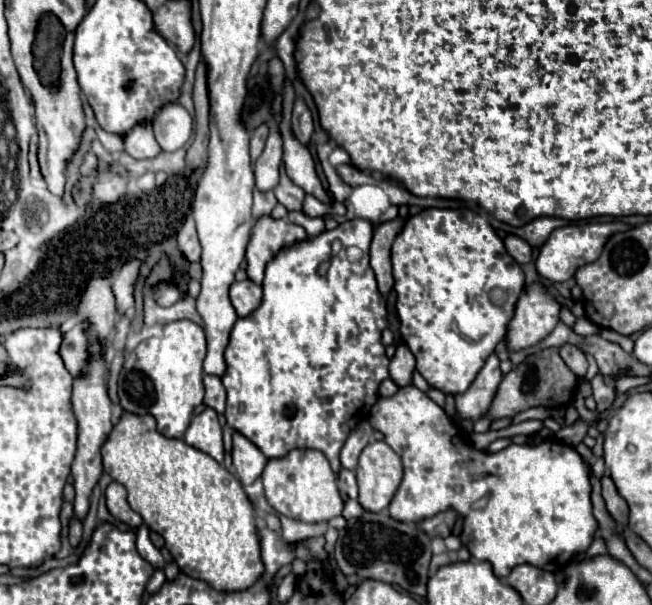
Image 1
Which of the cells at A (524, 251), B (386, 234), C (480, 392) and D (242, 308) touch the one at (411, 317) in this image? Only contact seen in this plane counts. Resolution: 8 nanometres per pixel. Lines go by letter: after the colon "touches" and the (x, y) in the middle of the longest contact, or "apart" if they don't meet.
A: touches (510, 254)
B: touches (389, 255)
C: touches (475, 376)
D: apart

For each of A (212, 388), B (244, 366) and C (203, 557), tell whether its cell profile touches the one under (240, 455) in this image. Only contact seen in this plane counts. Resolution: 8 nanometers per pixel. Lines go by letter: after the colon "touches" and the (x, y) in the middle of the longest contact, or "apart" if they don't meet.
A: apart
B: touches (252, 442)
C: touches (237, 477)

